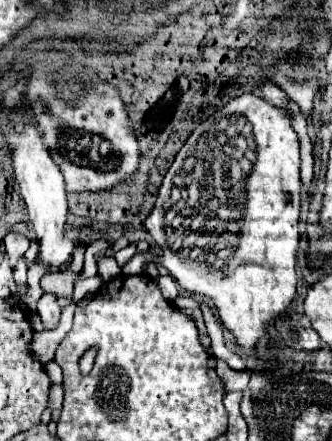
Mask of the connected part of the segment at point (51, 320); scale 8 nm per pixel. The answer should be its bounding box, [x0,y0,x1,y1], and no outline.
[37,292,61,330]

